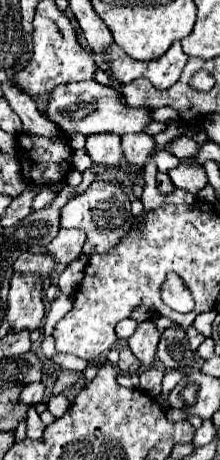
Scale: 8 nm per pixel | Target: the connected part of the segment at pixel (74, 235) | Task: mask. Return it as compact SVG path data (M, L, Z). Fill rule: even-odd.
M60 230L58 236L48 246L31 247L32 253L52 252L58 264L70 264L82 254L82 244L86 240L86 234L82 230Z

